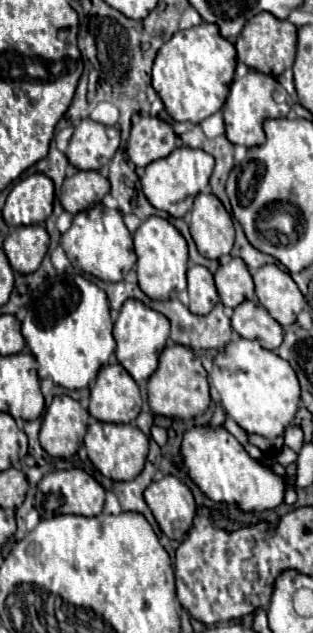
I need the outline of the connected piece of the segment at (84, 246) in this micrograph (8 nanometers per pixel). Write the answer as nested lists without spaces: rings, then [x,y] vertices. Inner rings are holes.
[[[105,205],[77,213],[71,229],[61,237],[61,247],[75,269],[85,271],[101,281],[123,281],[137,259],[133,251],[133,237],[127,231],[121,213],[117,209],[107,209]]]

